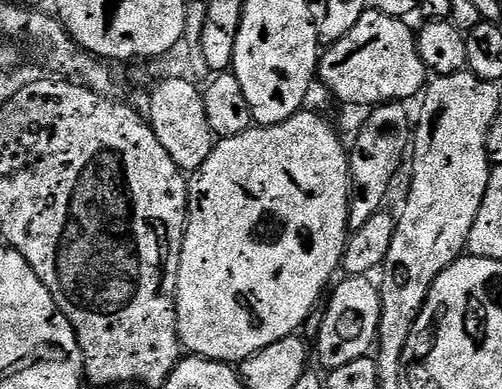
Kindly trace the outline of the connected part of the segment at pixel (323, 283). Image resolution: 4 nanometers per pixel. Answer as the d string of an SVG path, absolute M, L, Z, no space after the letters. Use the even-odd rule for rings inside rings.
M301 110L281 124L253 126L234 138L215 141L210 158L200 167L188 194L188 225L184 227L184 241L176 287L176 329L185 353L207 360L220 360L235 365L250 358L258 350L287 336L295 336L305 327L312 312L317 311L320 295L329 291L332 275L342 268L344 250L348 246L348 205L352 202L352 171L348 169L349 149L344 148L338 133L328 120L316 112Z

